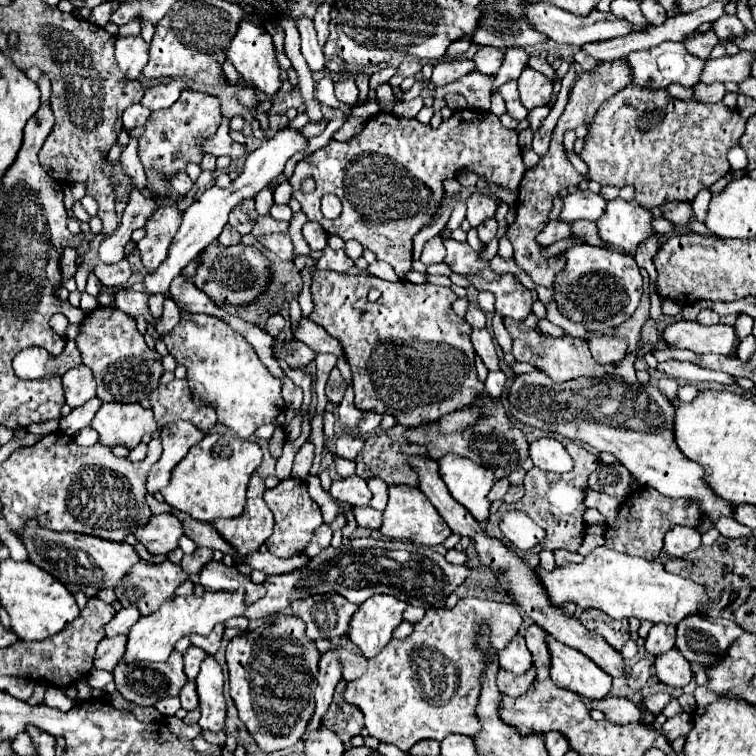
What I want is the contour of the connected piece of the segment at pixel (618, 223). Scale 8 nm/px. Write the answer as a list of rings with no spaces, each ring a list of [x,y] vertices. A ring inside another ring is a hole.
[[[614,198],[608,202],[604,216],[596,220],[596,226],[604,242],[624,252],[636,252],[638,244],[654,234],[650,220],[652,214],[646,208],[640,208],[634,200],[626,202],[622,198]]]

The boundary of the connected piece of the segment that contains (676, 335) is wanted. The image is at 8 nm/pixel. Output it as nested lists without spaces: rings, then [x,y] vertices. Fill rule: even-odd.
[[[674,322],[664,328],[662,334],[664,342],[682,348],[692,350],[696,354],[730,354],[738,348],[738,338],[732,326],[726,324],[714,324],[714,326],[702,326],[698,322]]]

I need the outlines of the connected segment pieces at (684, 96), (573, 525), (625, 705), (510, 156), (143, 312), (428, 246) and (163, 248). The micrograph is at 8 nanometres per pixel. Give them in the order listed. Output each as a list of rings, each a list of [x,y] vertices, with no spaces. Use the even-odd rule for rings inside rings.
[[[670,84],[670,86],[666,88],[666,92],[668,92],[670,96],[674,96],[674,98],[680,98],[680,100],[690,100],[690,98],[694,96],[694,90],[684,88],[684,86],[678,86],[678,84]]]
[[[568,442],[566,444],[566,452],[572,456],[574,461],[573,470],[564,473],[556,474],[556,472],[544,472],[540,468],[532,468],[526,472],[526,478],[524,478],[524,488],[526,488],[526,494],[520,502],[516,504],[502,503],[504,509],[500,509],[495,514],[490,516],[487,523],[486,533],[488,536],[497,538],[512,546],[504,535],[502,534],[498,520],[505,512],[510,508],[516,508],[516,510],[524,510],[538,526],[542,526],[546,530],[546,538],[544,538],[544,548],[550,548],[550,550],[556,550],[556,548],[566,548],[566,550],[572,550],[576,552],[582,544],[582,538],[584,538],[584,498],[586,498],[586,490],[588,490],[588,476],[598,468],[598,458],[594,454],[590,454],[588,450],[584,450],[580,444],[576,442]]]
[[[602,698],[593,700],[591,709],[600,710],[604,718],[612,724],[630,724],[630,722],[642,722],[640,710],[636,704],[632,704],[626,698]]]
[[[460,110],[454,112],[452,118],[444,120],[440,128],[430,128],[416,118],[406,120],[398,118],[390,112],[380,112],[368,120],[364,130],[356,136],[352,136],[348,142],[336,142],[330,140],[328,146],[316,150],[306,160],[298,162],[292,178],[288,180],[294,188],[294,198],[302,204],[302,212],[308,216],[308,220],[314,220],[322,224],[326,234],[336,234],[344,242],[356,240],[364,248],[376,254],[378,260],[388,262],[394,272],[404,278],[404,274],[412,268],[412,238],[414,234],[424,228],[430,218],[436,214],[436,208],[442,202],[444,190],[442,182],[446,178],[456,178],[458,172],[470,170],[478,176],[486,176],[490,182],[516,190],[520,186],[520,180],[526,172],[522,164],[522,148],[518,146],[518,134],[514,130],[508,130],[500,124],[498,116],[492,112],[476,112],[476,110]],[[306,178],[312,178],[316,188],[312,192],[302,192],[302,182]],[[324,194],[336,194],[342,202],[342,214],[336,220],[326,220],[320,212],[320,198]]]
[[[118,290],[116,292],[116,302],[114,306],[120,308],[122,312],[126,312],[128,316],[144,316],[148,322],[154,324],[150,312],[148,312],[148,296],[142,292],[134,292],[134,290]]]
[[[434,236],[432,240],[428,240],[422,248],[422,256],[420,256],[420,262],[422,264],[436,264],[436,262],[442,262],[444,260],[444,244],[442,244],[442,238],[440,236]]]
[[[176,206],[158,208],[152,214],[152,218],[148,218],[146,236],[136,244],[146,272],[154,272],[158,264],[166,258],[170,240],[176,234],[180,222],[182,222],[182,216],[176,210]]]

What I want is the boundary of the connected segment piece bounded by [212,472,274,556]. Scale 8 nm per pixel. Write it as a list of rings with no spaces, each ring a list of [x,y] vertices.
[[[254,472],[248,482],[248,492],[246,492],[248,500],[246,500],[244,512],[238,518],[212,522],[216,530],[224,536],[224,540],[240,556],[246,556],[258,550],[264,544],[264,540],[272,534],[274,518],[272,518],[270,508],[262,500],[264,490],[266,490],[264,480],[258,476],[258,472]]]

